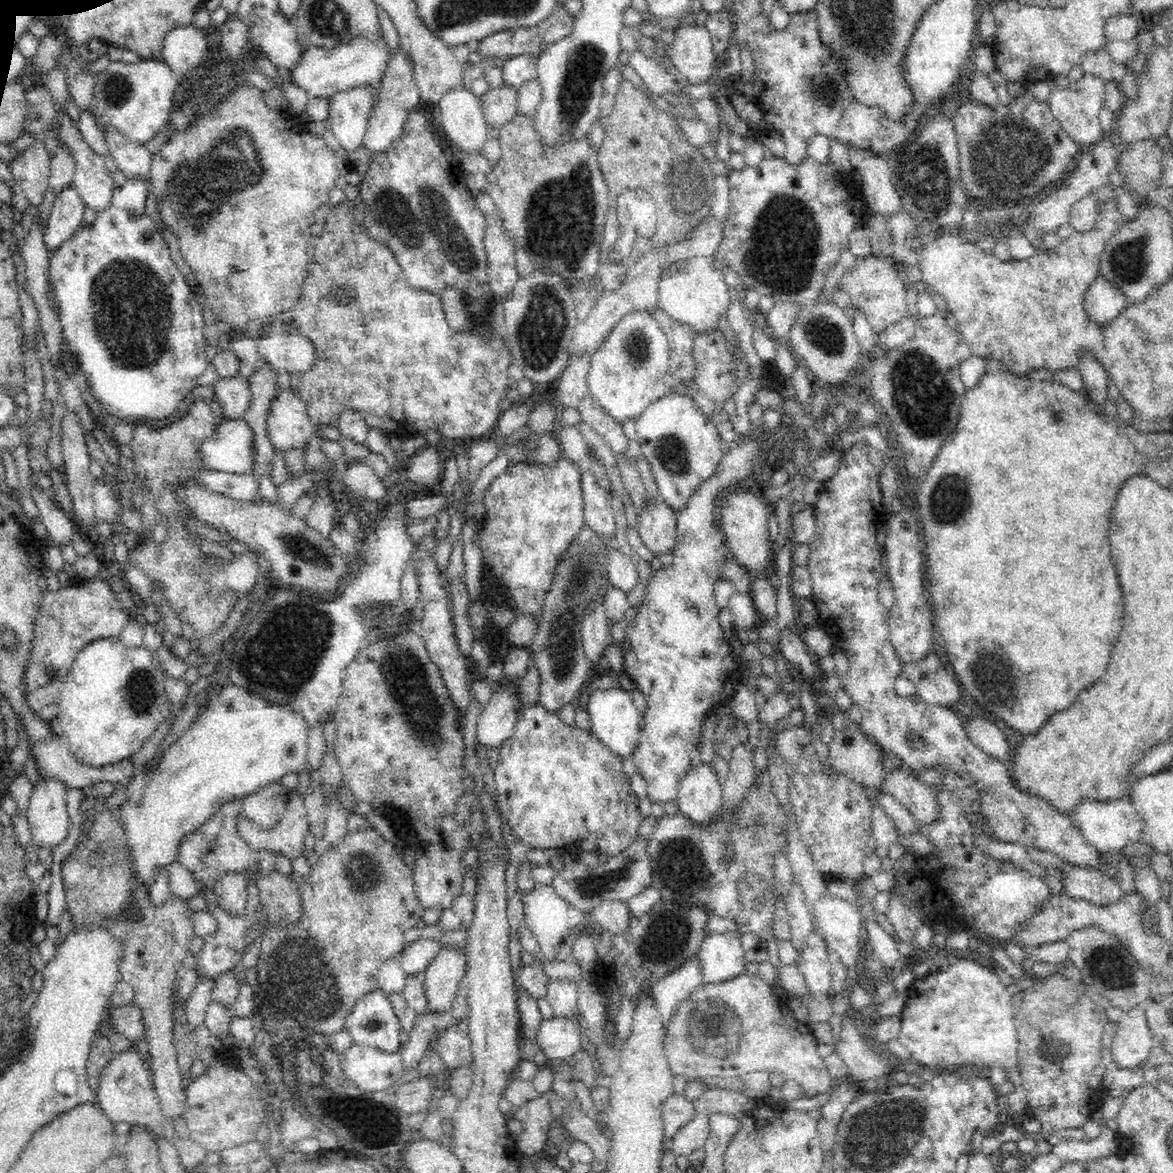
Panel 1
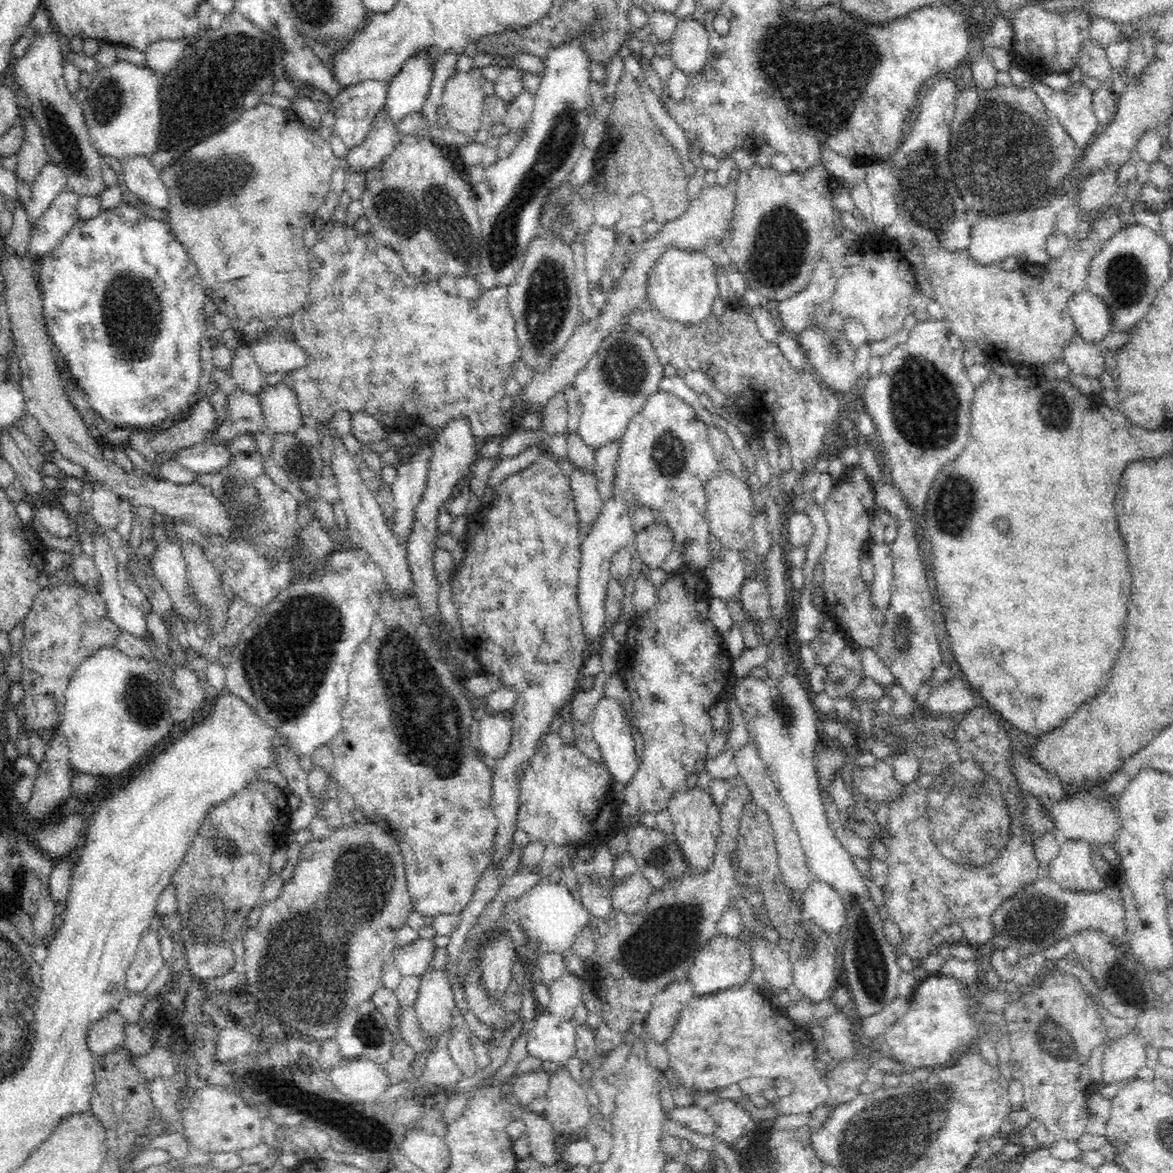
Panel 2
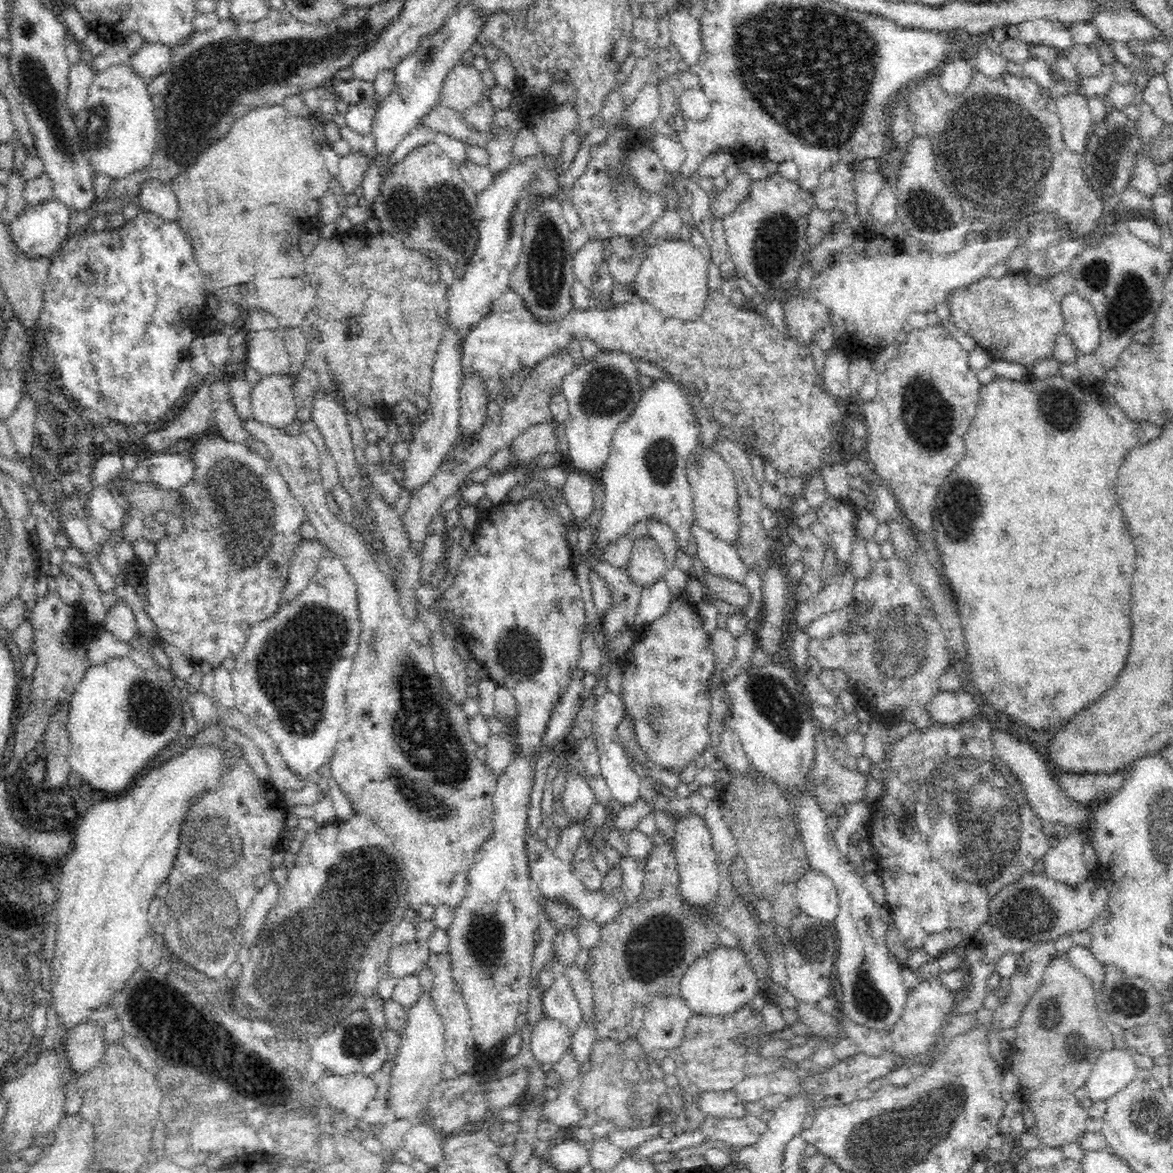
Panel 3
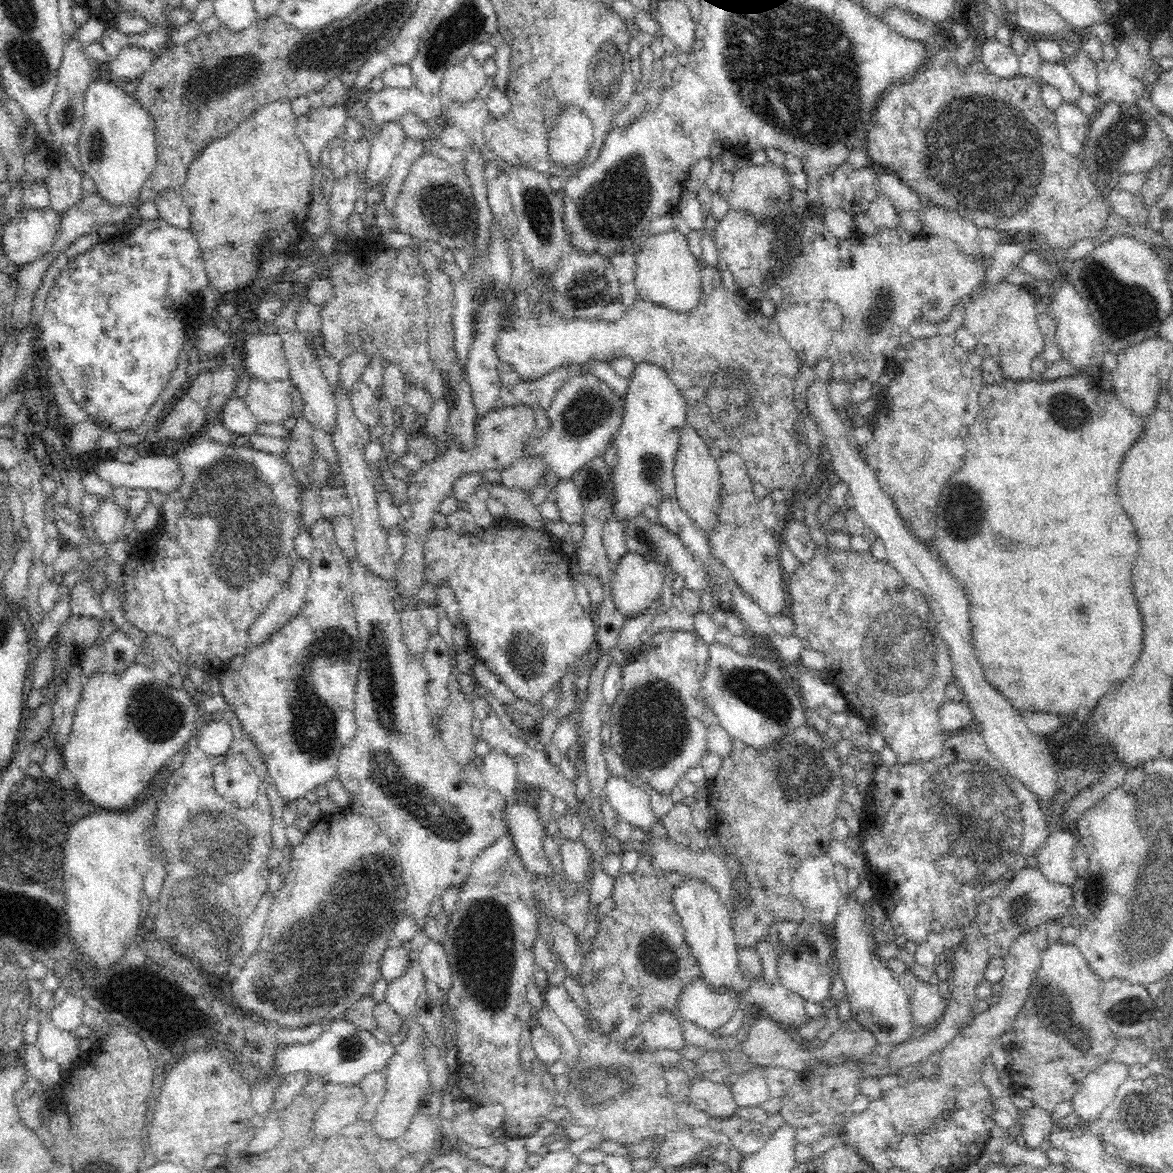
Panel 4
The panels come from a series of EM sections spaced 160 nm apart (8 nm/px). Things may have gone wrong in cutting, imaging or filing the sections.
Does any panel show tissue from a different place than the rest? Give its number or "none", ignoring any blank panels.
none

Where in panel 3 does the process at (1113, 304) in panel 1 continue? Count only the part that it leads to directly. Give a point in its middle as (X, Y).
(1080, 323)

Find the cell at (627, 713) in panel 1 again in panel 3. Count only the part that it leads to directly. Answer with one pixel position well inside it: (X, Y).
(616, 770)

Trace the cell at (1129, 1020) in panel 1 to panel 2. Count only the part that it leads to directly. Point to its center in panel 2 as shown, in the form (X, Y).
(1124, 1058)

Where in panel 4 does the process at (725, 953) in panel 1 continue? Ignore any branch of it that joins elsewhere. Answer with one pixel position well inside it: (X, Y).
(711, 1010)

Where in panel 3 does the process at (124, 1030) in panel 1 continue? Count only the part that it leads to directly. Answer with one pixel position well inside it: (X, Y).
(83, 1045)

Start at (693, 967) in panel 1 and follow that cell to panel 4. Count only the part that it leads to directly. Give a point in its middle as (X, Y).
(664, 1032)

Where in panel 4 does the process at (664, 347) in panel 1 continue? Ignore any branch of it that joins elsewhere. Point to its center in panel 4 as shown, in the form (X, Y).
(585, 416)

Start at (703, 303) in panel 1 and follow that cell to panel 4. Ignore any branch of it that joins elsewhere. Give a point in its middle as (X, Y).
(666, 274)

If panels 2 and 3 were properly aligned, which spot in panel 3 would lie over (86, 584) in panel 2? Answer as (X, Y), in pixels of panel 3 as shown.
(86, 584)

